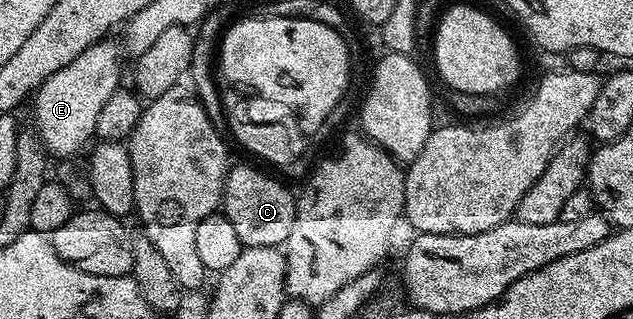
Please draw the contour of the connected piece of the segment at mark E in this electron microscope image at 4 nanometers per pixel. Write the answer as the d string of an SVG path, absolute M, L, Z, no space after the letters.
M102 41L91 45L71 65L59 69L35 92L33 103L33 119L37 136L41 138L46 152L50 156L76 156L80 147L95 135L95 121L99 112L111 93L115 93L122 86L121 83L121 55L123 51L110 41Z

